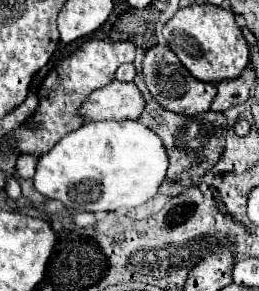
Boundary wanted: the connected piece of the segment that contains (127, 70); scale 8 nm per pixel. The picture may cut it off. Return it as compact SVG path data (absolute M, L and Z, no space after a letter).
M125 63L117 69L115 73L115 79L117 81L133 81L135 79L135 65L133 63Z

